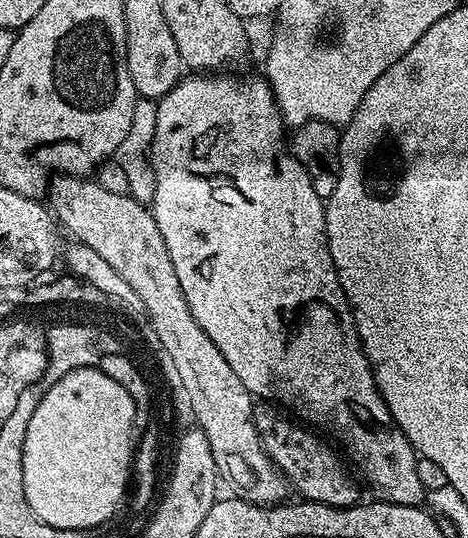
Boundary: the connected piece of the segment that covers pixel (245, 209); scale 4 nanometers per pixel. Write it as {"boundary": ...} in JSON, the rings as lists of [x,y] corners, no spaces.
{"boundary":[[[229,73],[190,74],[190,79],[189,76],[182,78],[169,93],[157,100],[155,141],[149,154],[153,165],[153,176],[157,182],[151,210],[155,217],[155,225],[159,225],[159,233],[163,233],[167,253],[171,253],[171,265],[175,265],[175,277],[179,277],[183,297],[191,309],[191,317],[195,317],[195,321],[199,321],[199,329],[203,329],[203,333],[207,333],[207,337],[215,341],[219,353],[227,357],[227,365],[235,369],[239,381],[247,385],[250,395],[261,401],[272,401],[277,405],[286,403],[290,407],[288,410],[298,420],[314,428],[322,427],[322,429],[317,428],[322,432],[334,431],[338,441],[353,454],[354,461],[361,466],[366,481],[381,494],[378,496],[384,502],[412,507],[422,506],[426,502],[427,492],[423,481],[419,481],[417,468],[419,456],[411,441],[407,441],[403,429],[399,429],[399,425],[393,420],[391,409],[377,392],[373,366],[365,355],[365,346],[361,344],[353,320],[353,310],[349,308],[349,299],[343,293],[337,270],[331,261],[331,249],[325,236],[325,203],[319,197],[319,193],[315,193],[311,177],[287,146],[287,128],[281,119],[277,102],[273,100],[273,91],[268,82],[261,77],[237,80],[225,74]]]}

